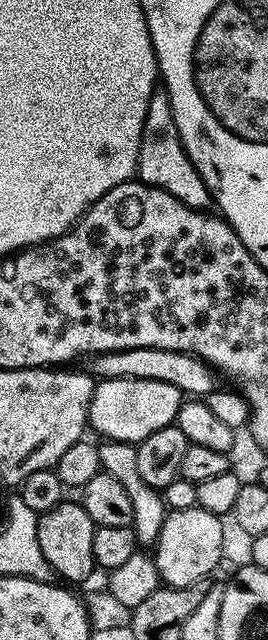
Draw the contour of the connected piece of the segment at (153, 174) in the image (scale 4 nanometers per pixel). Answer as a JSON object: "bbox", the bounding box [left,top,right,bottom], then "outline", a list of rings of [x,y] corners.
{"bbox":[136,85,214,208],"outline":[[[158,85],[152,91],[150,105],[146,105],[146,121],[142,121],[142,137],[138,149],[136,175],[139,182],[162,189],[188,207],[207,208],[213,202],[214,196],[204,183],[204,178],[190,161],[186,149],[182,145],[182,137],[178,133],[178,125],[174,125],[174,109],[170,109],[168,91]]]}

